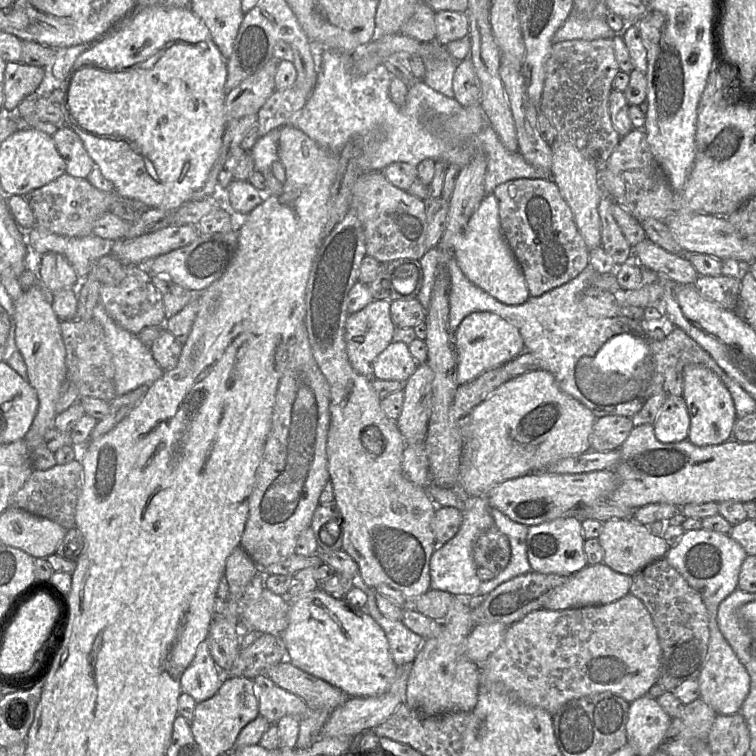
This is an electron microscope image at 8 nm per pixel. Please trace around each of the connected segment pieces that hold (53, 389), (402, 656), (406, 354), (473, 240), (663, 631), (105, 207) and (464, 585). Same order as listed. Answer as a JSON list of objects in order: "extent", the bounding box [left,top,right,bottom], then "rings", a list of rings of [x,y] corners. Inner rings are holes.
[{"extent":[14,283,67,470],"rings":[[[41,283],[24,291],[21,297],[14,301],[14,309],[16,346],[27,367],[27,381],[36,390],[39,401],[37,413],[24,439],[34,470],[48,470],[57,462],[55,453],[47,448],[44,436],[48,430],[54,428],[54,420],[58,415],[56,402],[67,373],[66,349],[60,332],[61,320],[53,310],[50,294]]]},{"extent":[365,589,424,667],"rings":[[[373,589],[367,590],[365,611],[384,630],[388,639],[390,652],[395,664],[400,667],[412,664],[424,639],[407,628],[401,621],[385,617],[378,609]]]},{"extent":[373,342,419,383],"rings":[[[391,342],[373,362],[373,378],[405,383],[419,364],[403,342]]]},{"extent":[453,194,530,305],"rings":[[[493,194],[485,195],[470,217],[454,246],[453,257],[470,282],[501,303],[520,305],[530,297],[524,274],[503,236],[498,201]]]},{"extent":[630,558,709,691],"rings":[[[666,558],[658,559],[632,576],[630,594],[639,598],[648,609],[657,630],[661,647],[661,662],[656,684],[665,691],[673,691],[686,680],[698,679],[705,664],[709,644],[709,620],[706,606],[698,591],[672,567]]]},{"extent":[23,173,118,238],"rings":[[[64,173],[23,197],[34,214],[35,226],[60,236],[80,238],[93,234],[94,223],[109,212],[110,206],[118,201],[118,196],[115,192],[102,192],[96,189],[86,178],[77,178]]]},{"extent":[428,485,533,597],"rings":[[[429,485],[428,493],[436,506],[450,506],[462,512],[462,523],[456,533],[448,542],[438,545],[430,559],[430,589],[449,592],[454,596],[471,597],[475,594],[487,596],[500,584],[522,574],[533,571],[527,555],[527,534],[530,526],[515,522],[500,512],[491,508],[485,497],[466,497],[459,489],[443,489]],[[496,526],[510,542],[511,559],[505,569],[489,581],[481,581],[477,575],[477,568],[473,558],[473,546],[478,537]]]}]

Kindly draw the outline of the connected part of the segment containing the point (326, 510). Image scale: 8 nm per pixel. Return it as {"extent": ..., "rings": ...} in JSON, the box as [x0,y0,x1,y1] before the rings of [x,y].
{"extent":[310,500,343,552],"rings":[[[334,500],[317,506],[310,527],[317,542],[317,552],[342,549],[343,517]]]}

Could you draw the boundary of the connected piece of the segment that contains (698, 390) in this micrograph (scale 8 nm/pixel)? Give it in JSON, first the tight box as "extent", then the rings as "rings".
{"extent":[682,365,737,447],"rings":[[[685,365],[682,397],[686,402],[690,418],[687,440],[702,447],[719,445],[732,439],[732,430],[737,420],[733,399],[714,372],[702,365]]]}

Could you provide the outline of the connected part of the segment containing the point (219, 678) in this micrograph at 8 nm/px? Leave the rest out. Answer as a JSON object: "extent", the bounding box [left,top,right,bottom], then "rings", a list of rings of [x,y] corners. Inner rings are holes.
{"extent":[180,637,225,703],"rings":[[[207,637],[197,646],[192,662],[181,675],[180,690],[200,703],[217,693],[225,677],[211,656]]]}

